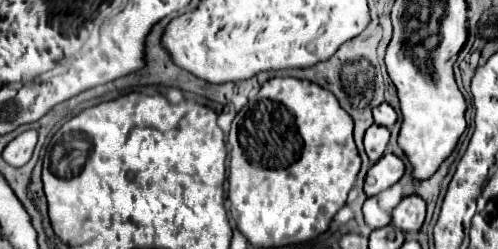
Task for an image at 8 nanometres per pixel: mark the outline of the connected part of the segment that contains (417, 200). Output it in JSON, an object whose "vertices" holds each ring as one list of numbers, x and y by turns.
{"vertices":[[418,194,402,198,402,202,392,210,392,222,404,232,420,230,424,216,426,216,426,202]]}

